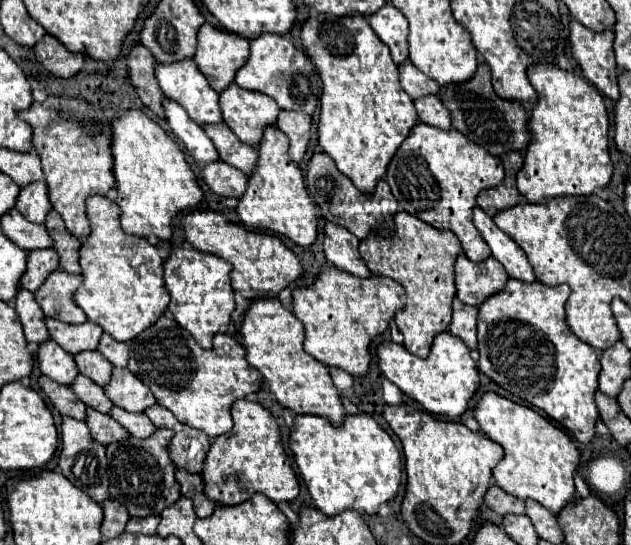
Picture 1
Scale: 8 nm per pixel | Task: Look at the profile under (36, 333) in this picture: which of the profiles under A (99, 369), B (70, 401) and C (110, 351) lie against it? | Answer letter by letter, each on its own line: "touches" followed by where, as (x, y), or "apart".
A: apart
B: apart
C: apart

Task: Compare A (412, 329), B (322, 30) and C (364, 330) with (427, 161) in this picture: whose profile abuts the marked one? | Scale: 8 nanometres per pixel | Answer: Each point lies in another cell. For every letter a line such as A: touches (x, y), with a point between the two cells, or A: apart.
A: touches (435, 227)
B: touches (397, 150)
C: apart

